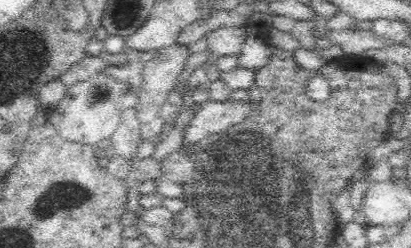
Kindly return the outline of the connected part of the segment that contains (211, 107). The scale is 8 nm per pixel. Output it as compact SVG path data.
M248 100L206 101L194 111L191 121L183 131L183 147L206 140L207 137L222 133L229 126L238 124L250 110Z

